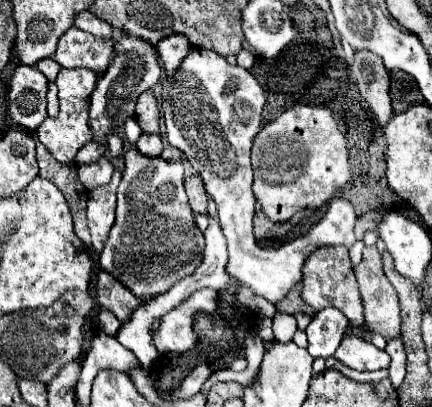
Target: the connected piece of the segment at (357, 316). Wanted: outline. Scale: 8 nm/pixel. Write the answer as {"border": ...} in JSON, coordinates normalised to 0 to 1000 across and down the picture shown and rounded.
{"border":[[[741,604],[731,619],[722,619],[699,658],[699,737],[722,752],[731,767],[745,757],[773,752],[801,771],[801,781],[824,801],[843,801],[838,776],[838,732],[829,717],[829,693],[815,663],[815,644],[806,629],[806,609],[796,604]]]}

